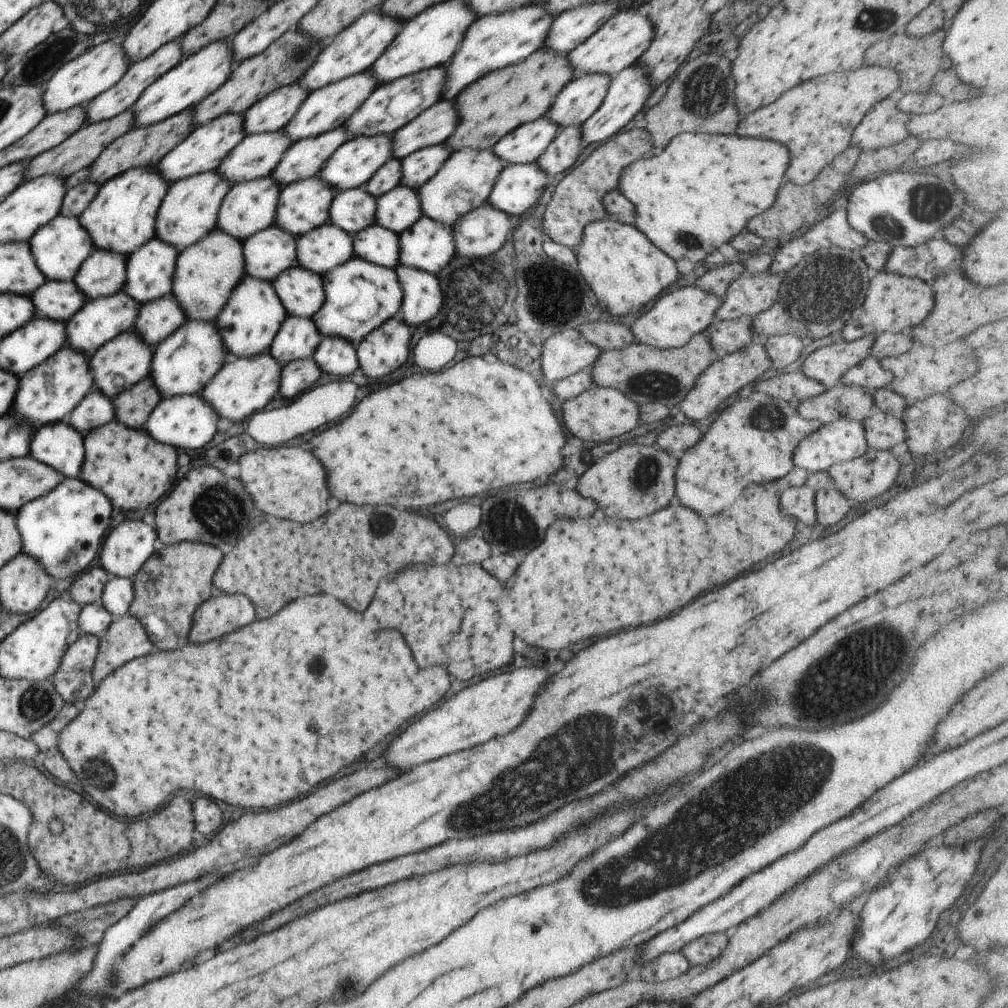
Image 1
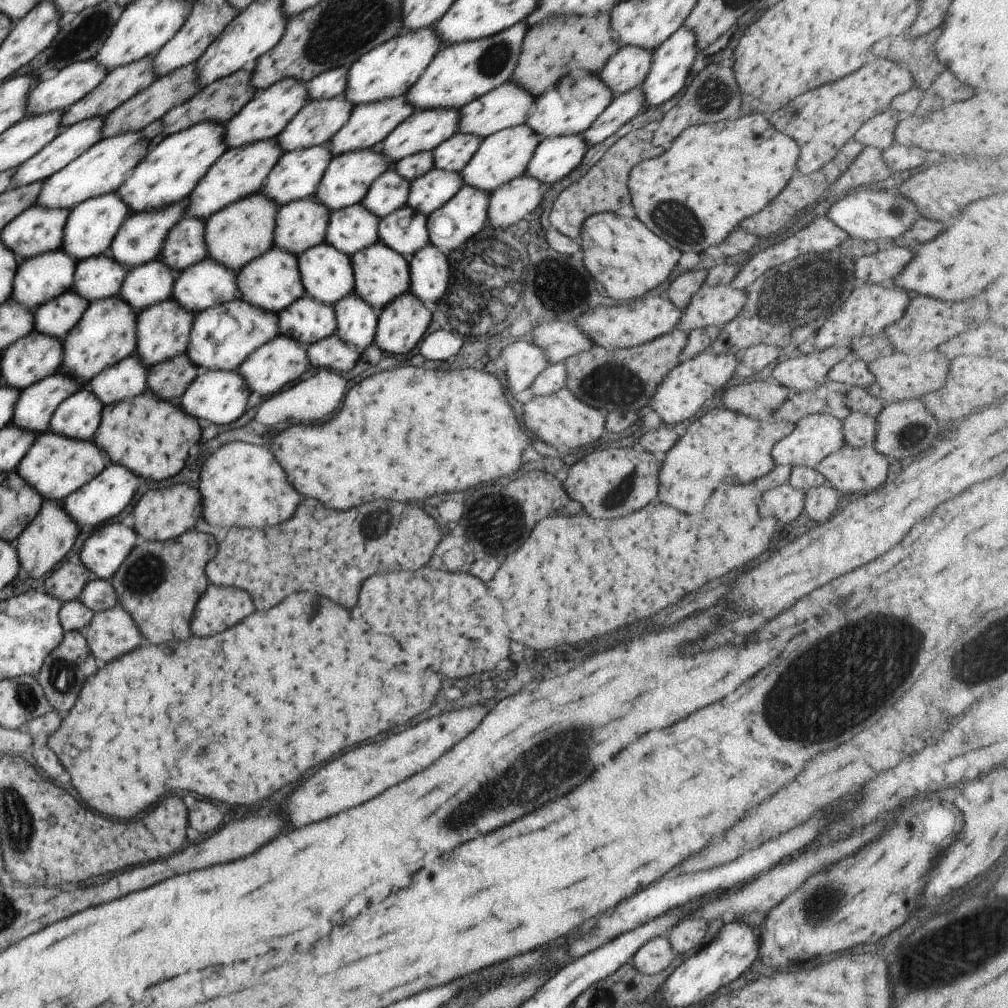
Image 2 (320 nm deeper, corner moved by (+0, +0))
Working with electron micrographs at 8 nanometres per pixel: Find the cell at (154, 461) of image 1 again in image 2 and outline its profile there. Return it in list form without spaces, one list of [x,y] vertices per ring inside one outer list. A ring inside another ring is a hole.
[[[144,391],[132,400],[123,400],[106,406],[102,422],[97,428],[94,442],[104,448],[109,462],[118,462],[130,468],[134,474],[164,480],[178,474],[188,458],[190,446],[198,444],[202,429],[198,419],[188,416],[180,405],[159,399],[152,391]]]

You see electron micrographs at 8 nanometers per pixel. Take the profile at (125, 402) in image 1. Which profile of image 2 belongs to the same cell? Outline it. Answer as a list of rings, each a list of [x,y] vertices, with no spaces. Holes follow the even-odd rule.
[[[188,353],[150,366],[147,376],[147,390],[159,399],[180,405],[181,396],[190,383],[199,375],[200,368],[192,363]]]

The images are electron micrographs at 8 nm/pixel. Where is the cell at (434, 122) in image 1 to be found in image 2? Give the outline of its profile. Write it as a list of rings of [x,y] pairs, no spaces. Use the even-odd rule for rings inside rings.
[[[506,81],[494,90],[484,94],[484,96],[460,108],[460,120],[457,132],[472,133],[473,135],[485,138],[499,130],[523,125],[527,121],[530,112],[532,112],[534,104],[535,98],[529,90],[526,90],[524,87],[519,87],[518,83]]]

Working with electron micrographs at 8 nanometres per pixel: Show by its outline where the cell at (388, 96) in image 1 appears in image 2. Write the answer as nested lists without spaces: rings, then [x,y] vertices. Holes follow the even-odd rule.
[[[526,21],[513,24],[498,34],[442,47],[422,76],[405,94],[417,110],[461,108],[508,81],[515,71],[522,41],[529,30]]]

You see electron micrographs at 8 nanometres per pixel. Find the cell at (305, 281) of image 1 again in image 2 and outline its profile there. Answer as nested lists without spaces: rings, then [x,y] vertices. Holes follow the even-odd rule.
[[[326,241],[306,249],[298,255],[299,271],[305,288],[305,294],[317,298],[326,304],[335,305],[341,298],[350,294],[355,288],[355,272],[351,257],[340,252]]]

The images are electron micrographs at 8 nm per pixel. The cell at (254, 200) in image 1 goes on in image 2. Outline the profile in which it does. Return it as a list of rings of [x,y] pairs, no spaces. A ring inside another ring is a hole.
[[[330,142],[322,143],[310,148],[304,147],[295,151],[286,151],[272,169],[272,172],[265,178],[263,188],[260,193],[270,197],[279,206],[292,201],[307,199],[315,194],[324,173],[335,158],[331,151]]]

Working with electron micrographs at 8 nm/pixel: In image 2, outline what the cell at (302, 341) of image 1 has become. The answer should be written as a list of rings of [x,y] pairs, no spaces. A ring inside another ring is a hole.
[[[305,295],[280,311],[279,334],[311,345],[337,332],[335,308]]]

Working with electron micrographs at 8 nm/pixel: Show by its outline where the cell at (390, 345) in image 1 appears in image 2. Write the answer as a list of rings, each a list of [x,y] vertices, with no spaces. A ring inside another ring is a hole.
[[[410,292],[397,296],[377,315],[374,342],[388,354],[408,354],[430,331],[431,309]]]

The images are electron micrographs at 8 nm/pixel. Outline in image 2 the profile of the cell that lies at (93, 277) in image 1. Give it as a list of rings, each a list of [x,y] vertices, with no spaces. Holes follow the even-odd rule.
[[[188,198],[167,207],[128,215],[110,245],[107,252],[108,256],[117,260],[117,263],[123,264],[128,269],[144,264],[148,260],[154,260],[156,256],[160,256],[168,232],[185,216],[184,212],[186,212],[186,206],[188,205],[186,200]]]

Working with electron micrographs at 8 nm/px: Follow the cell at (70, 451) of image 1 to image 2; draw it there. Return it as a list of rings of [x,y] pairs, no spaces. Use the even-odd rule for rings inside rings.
[[[85,387],[60,403],[52,413],[48,428],[73,439],[94,440],[102,411],[102,402]]]

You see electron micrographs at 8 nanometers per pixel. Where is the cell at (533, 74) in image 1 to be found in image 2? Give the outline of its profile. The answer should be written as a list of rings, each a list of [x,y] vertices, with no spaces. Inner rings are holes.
[[[611,13],[596,16],[560,15],[546,19],[530,28],[522,41],[520,56],[513,75],[508,81],[518,83],[538,98],[544,91],[555,87],[566,75],[576,80],[584,73],[600,74],[604,65],[622,46],[611,27]]]

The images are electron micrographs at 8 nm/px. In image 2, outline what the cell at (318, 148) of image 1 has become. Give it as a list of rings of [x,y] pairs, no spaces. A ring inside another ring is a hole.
[[[406,95],[391,99],[382,99],[374,103],[360,103],[354,106],[348,122],[331,138],[330,147],[333,156],[347,152],[376,148],[403,120],[406,120],[417,108],[407,101]]]

